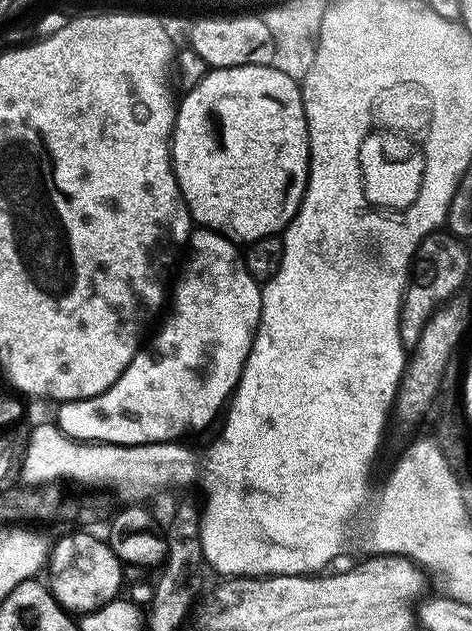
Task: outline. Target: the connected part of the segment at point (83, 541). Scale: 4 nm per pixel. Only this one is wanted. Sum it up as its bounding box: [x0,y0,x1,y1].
[48,531,123,615]

